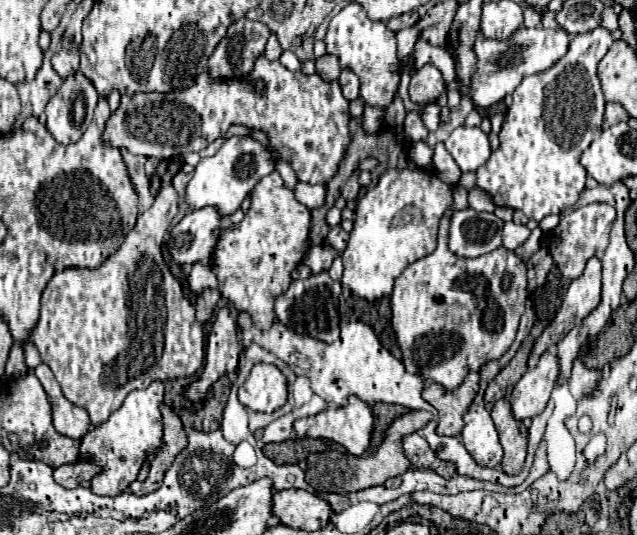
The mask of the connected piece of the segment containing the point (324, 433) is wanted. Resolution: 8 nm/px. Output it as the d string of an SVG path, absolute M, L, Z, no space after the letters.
M349 396L347 406L327 408L327 410L315 414L315 416L299 418L299 420L295 420L293 428L295 428L299 438L325 438L325 440L333 440L333 442L345 446L349 454L361 456L369 448L369 438L371 438L371 430L373 430L373 414L371 414L371 408L365 402L361 402L357 396Z

